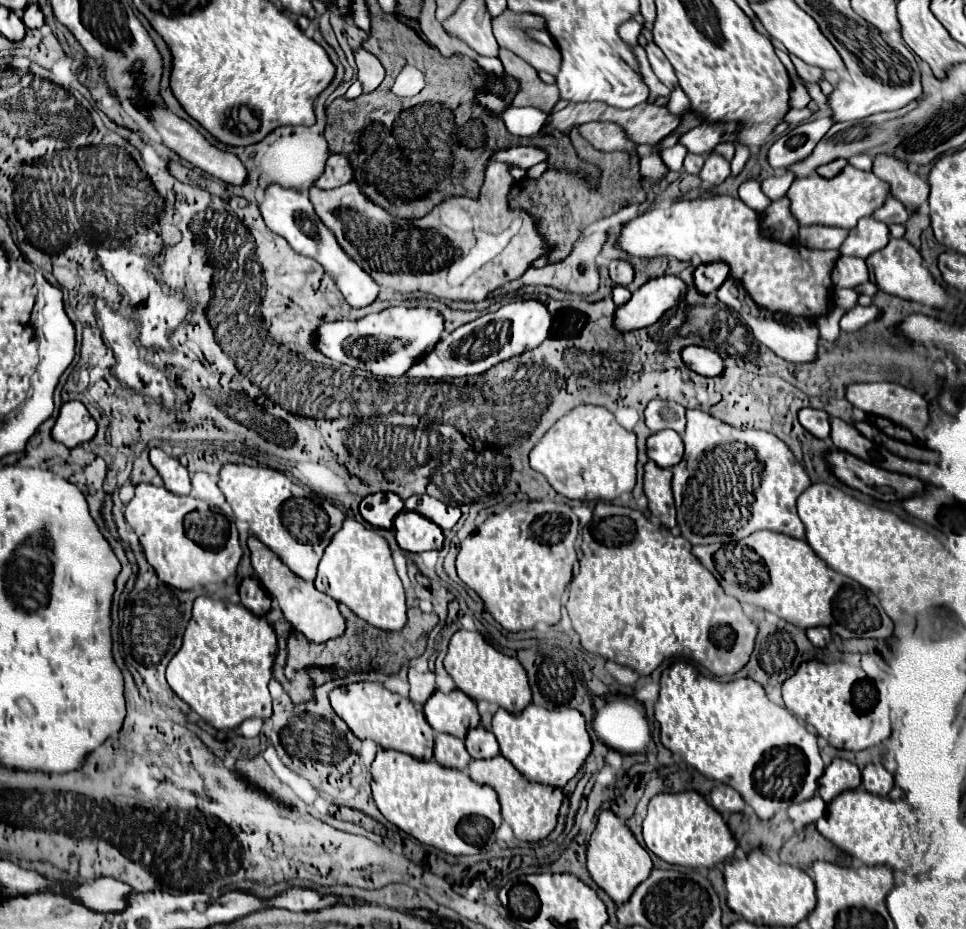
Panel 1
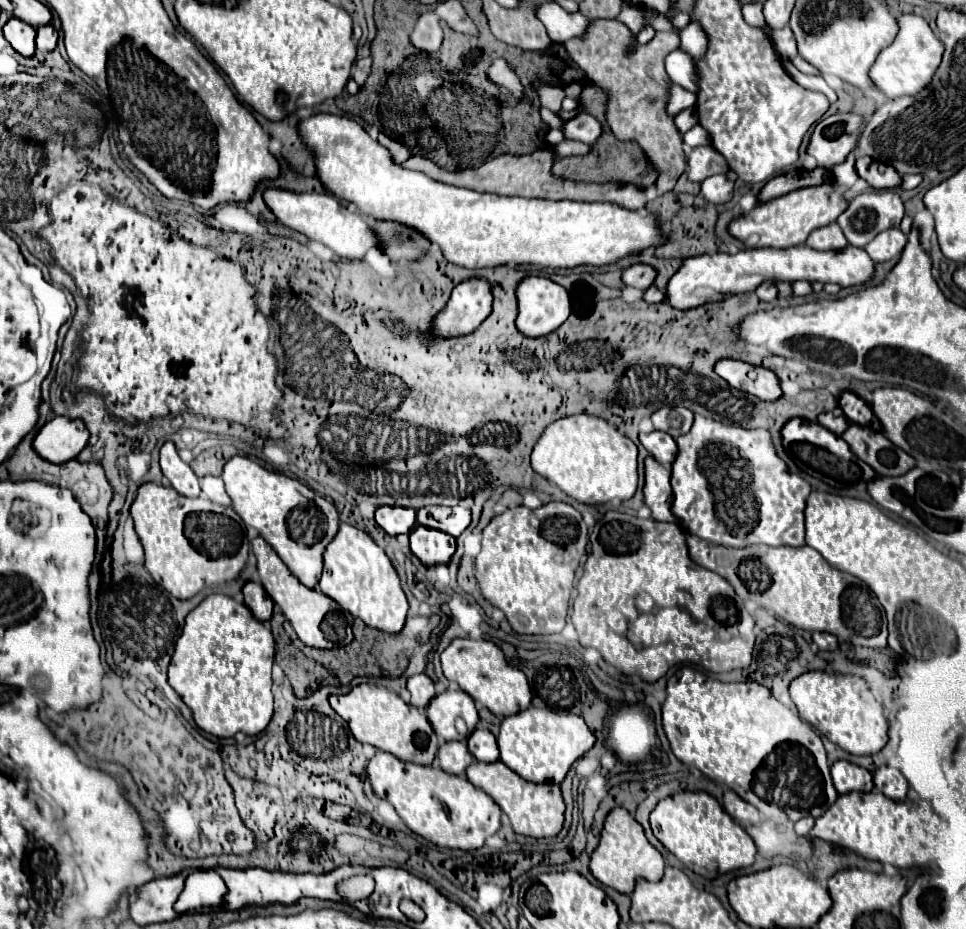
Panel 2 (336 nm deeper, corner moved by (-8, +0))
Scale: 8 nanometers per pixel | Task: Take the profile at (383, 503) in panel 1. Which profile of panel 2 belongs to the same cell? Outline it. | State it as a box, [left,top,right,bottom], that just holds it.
[375,506,415,536]

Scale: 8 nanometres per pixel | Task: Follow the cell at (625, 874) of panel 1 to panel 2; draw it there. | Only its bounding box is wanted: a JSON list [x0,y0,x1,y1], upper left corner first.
[591,806,665,894]

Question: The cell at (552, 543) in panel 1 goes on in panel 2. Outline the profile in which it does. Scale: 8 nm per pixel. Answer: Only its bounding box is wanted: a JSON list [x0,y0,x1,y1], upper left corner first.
[475,502,587,634]

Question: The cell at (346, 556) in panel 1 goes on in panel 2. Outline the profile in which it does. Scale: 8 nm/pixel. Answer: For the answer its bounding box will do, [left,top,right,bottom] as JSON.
[319,524,409,634]

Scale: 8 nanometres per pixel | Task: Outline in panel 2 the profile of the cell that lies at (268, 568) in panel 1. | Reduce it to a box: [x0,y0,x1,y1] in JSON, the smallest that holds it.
[251,536,335,648]

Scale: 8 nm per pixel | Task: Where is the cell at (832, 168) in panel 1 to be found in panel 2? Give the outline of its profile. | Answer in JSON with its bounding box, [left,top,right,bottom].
[857,156,901,190]

